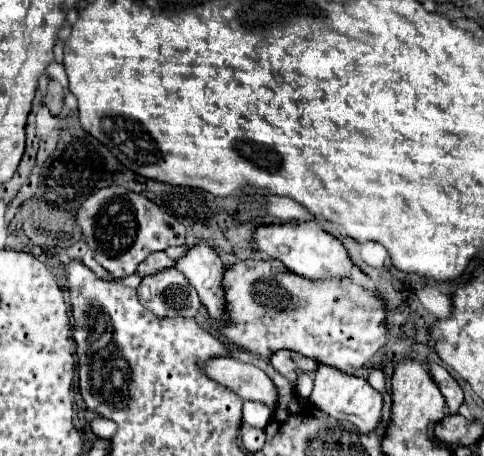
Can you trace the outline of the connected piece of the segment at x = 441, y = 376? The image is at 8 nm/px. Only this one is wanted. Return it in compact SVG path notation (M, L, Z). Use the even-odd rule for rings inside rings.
M428 362L426 368L428 368L428 374L436 380L440 392L444 394L444 398L446 398L446 406L450 408L452 414L456 414L458 406L464 402L462 388L460 388L458 382L446 372L446 368L442 368L440 364L436 364L436 362Z

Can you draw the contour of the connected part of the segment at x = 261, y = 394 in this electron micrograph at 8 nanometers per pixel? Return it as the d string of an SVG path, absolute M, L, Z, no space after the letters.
M222 354L200 364L204 374L228 390L236 392L242 400L256 400L270 408L278 402L278 392L272 380L256 366L236 360L232 354Z

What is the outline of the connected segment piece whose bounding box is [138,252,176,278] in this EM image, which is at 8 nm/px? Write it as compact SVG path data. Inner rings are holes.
M154 252L150 254L140 266L138 266L138 274L144 278L144 276L150 276L152 272L162 272L164 268L174 268L176 260L168 258L166 252Z

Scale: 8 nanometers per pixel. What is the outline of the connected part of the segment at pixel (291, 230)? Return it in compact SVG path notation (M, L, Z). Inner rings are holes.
M316 220L310 222L274 222L274 224L262 224L254 230L252 240L256 244L256 250L268 254L270 258L280 260L290 272L296 272L300 276L320 280L320 278L332 278L332 276L350 276L350 268L354 266L346 248L338 238L328 234Z

